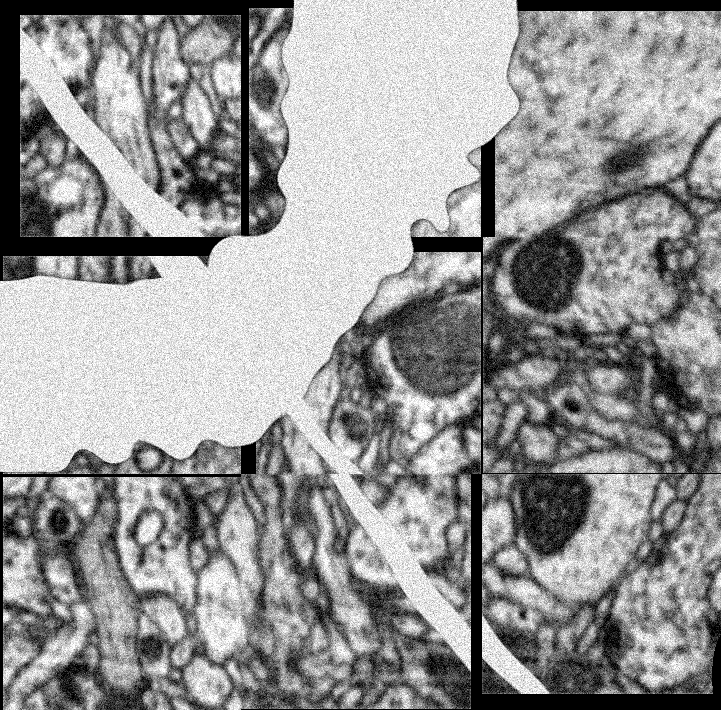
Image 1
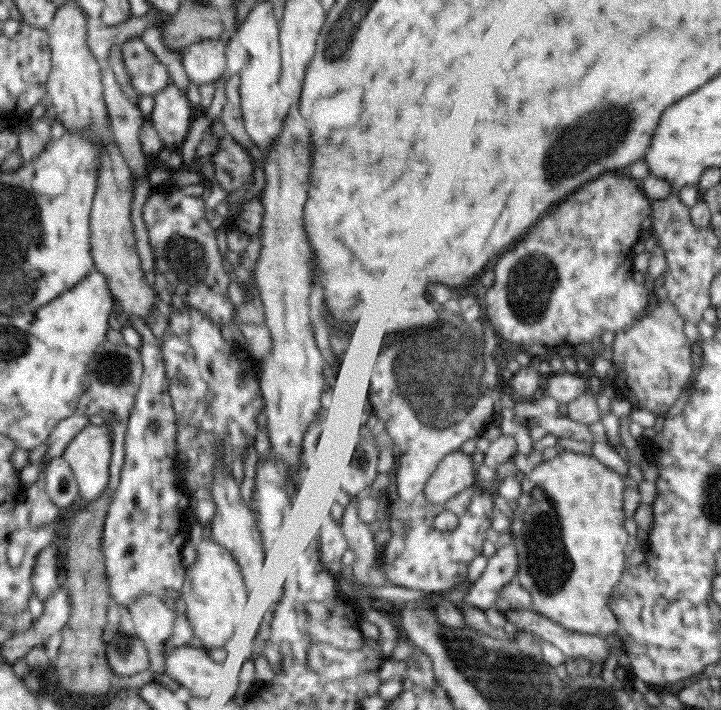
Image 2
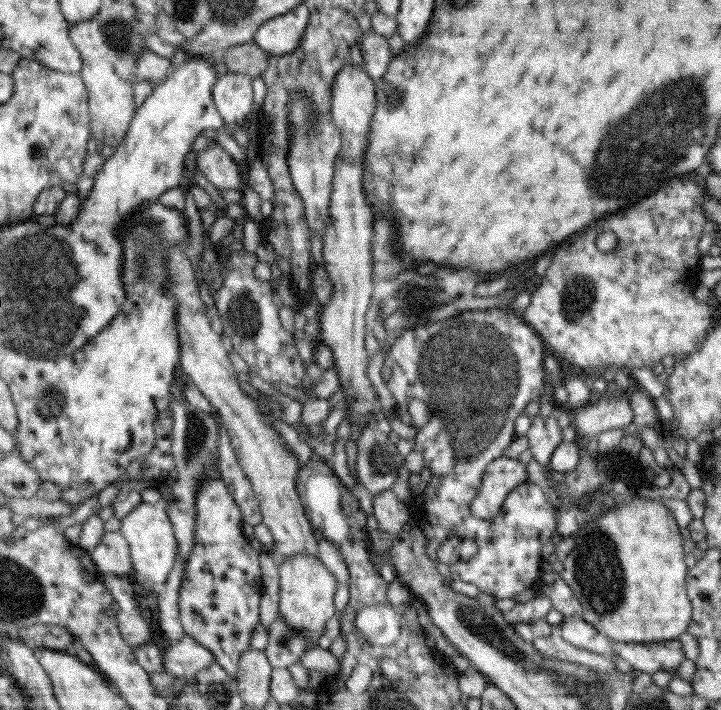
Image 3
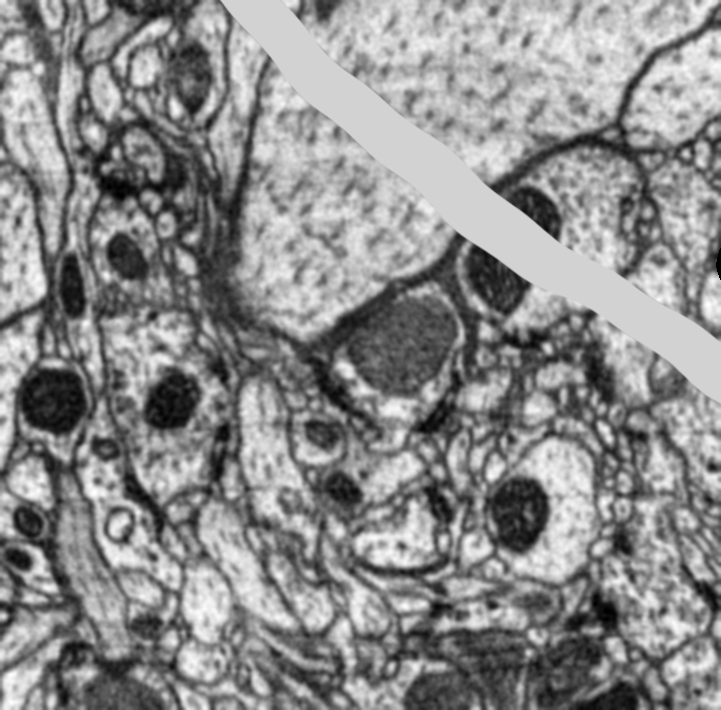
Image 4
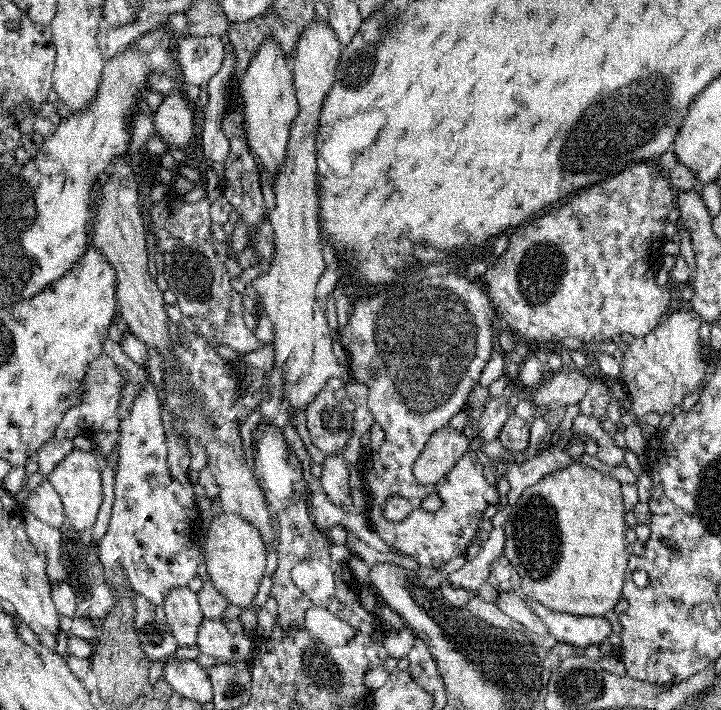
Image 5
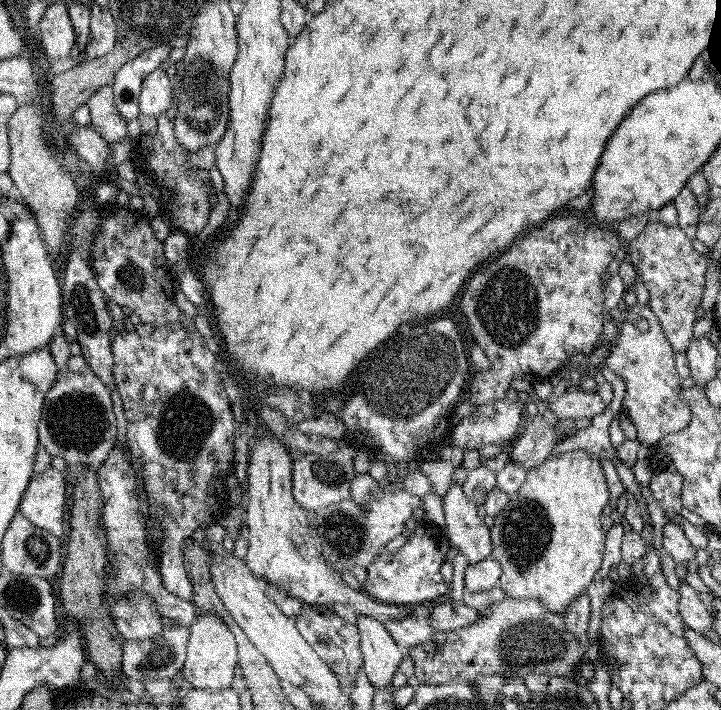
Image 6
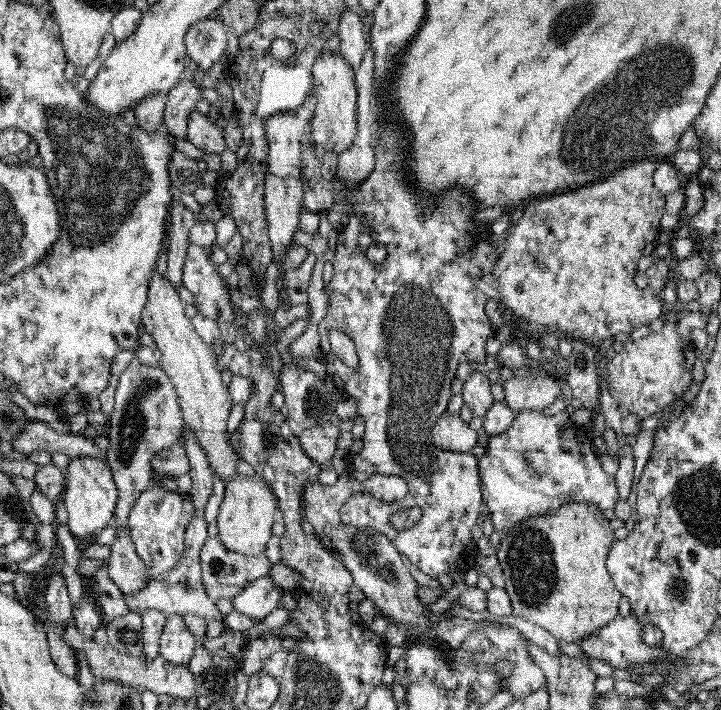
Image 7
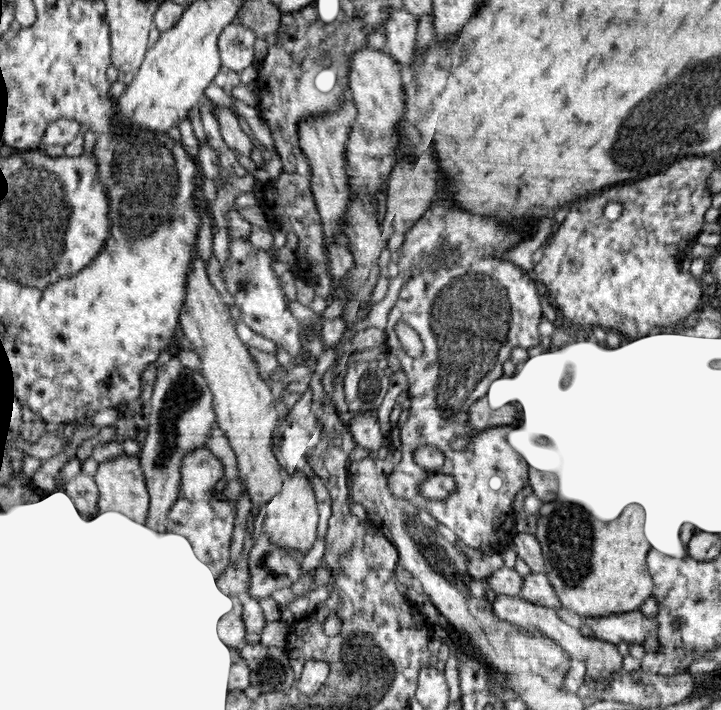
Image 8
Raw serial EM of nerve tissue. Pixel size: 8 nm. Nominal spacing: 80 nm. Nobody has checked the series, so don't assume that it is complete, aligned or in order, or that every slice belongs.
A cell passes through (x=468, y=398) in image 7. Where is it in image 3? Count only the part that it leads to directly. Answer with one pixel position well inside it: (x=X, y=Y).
(x=544, y=436)

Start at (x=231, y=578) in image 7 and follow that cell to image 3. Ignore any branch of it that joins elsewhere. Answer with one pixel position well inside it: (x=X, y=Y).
(x=285, y=647)

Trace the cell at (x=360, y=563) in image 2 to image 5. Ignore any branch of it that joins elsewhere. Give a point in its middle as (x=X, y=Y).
(x=336, y=473)

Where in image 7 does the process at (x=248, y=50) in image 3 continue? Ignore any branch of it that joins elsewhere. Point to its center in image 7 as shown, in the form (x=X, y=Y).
(x=242, y=14)

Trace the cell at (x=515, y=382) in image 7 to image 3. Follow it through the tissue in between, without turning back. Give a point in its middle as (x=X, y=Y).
(x=602, y=416)

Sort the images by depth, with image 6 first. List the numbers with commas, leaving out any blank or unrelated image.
6, 4, 1, 2, 5, 3, 8, 7

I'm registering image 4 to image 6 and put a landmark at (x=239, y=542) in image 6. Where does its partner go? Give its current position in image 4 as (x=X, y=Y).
(x=232, y=504)

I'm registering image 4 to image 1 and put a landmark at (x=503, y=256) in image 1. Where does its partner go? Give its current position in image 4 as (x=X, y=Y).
(x=456, y=250)

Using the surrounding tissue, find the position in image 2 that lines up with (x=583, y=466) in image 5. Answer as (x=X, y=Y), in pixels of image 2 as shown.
(x=578, y=462)

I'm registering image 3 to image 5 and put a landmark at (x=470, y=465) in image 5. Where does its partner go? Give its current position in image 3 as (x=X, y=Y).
(x=526, y=499)

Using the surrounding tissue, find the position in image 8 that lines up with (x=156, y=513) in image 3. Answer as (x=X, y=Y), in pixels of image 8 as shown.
(x=129, y=462)

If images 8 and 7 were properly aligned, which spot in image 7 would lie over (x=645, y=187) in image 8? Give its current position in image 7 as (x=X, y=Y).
(x=597, y=197)

